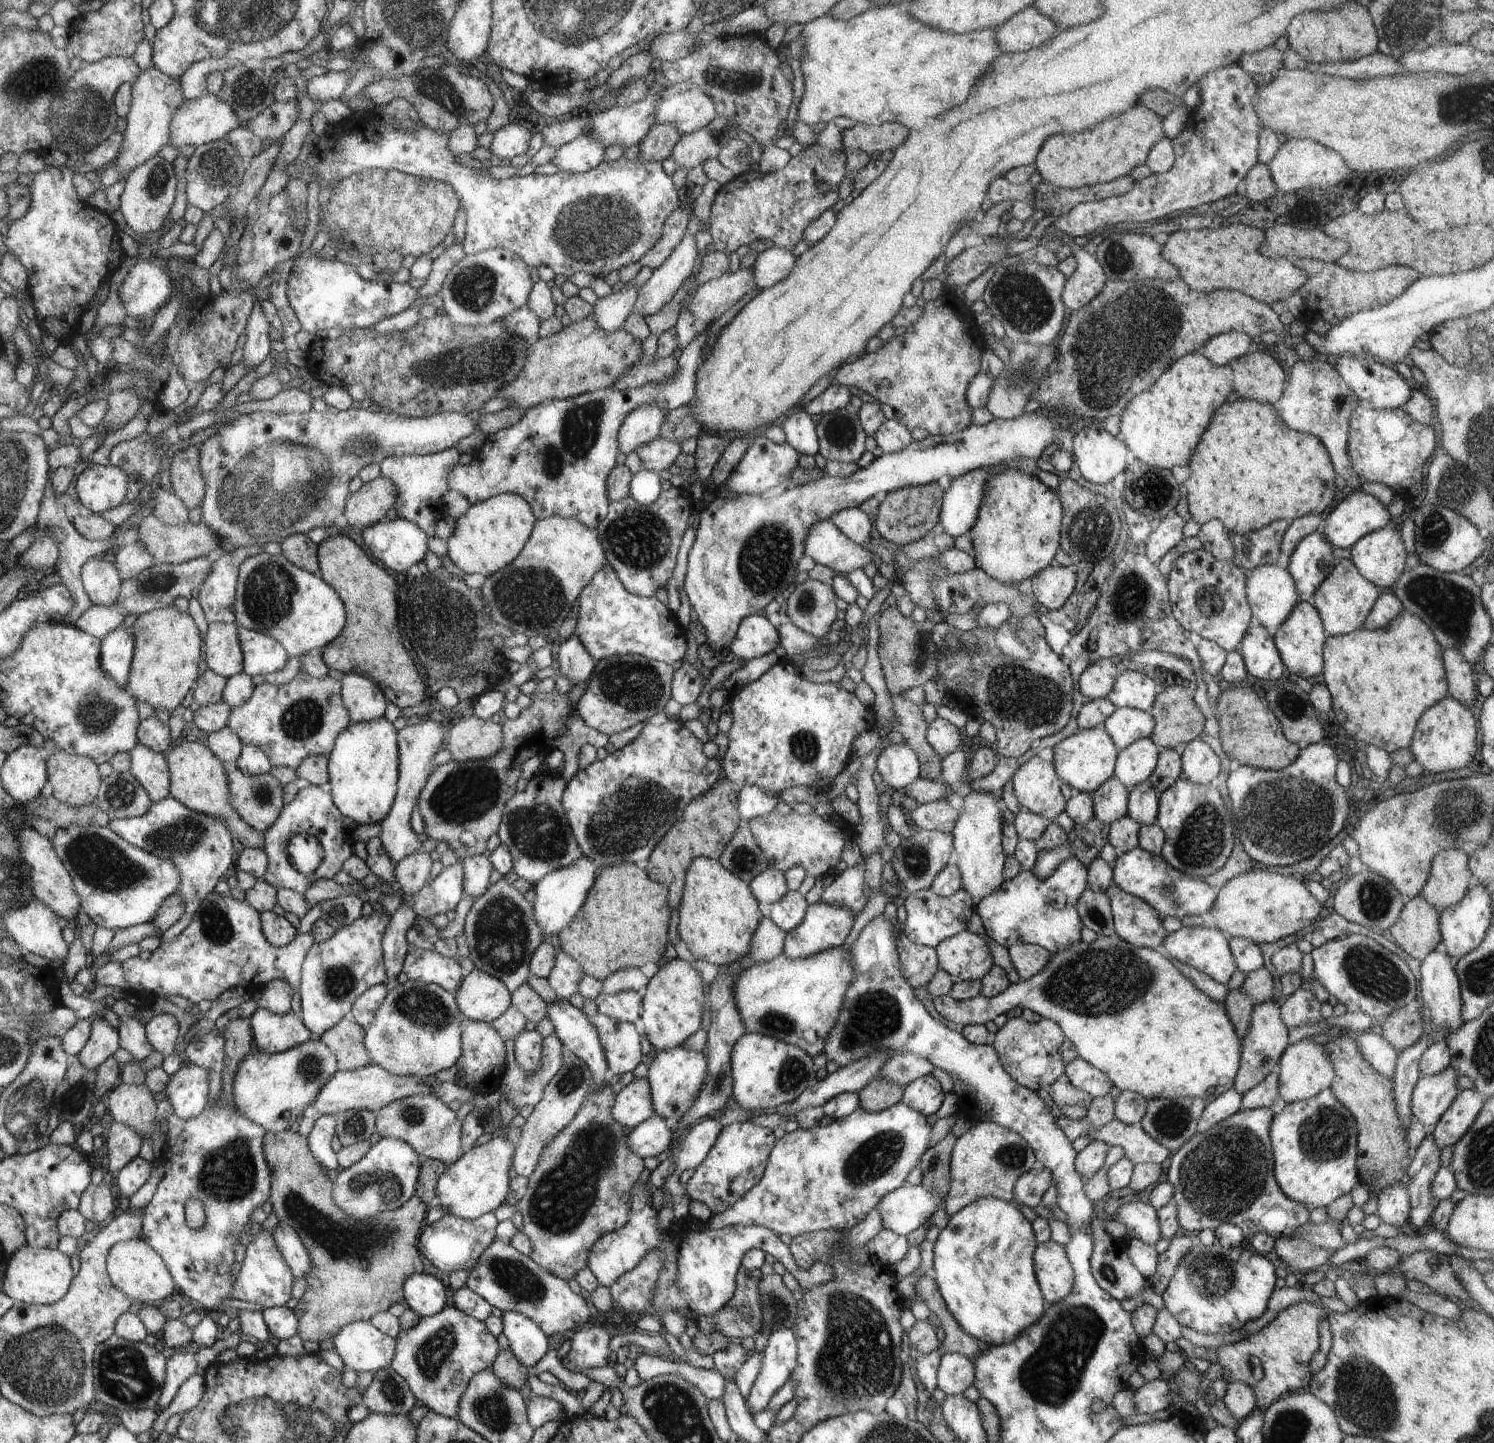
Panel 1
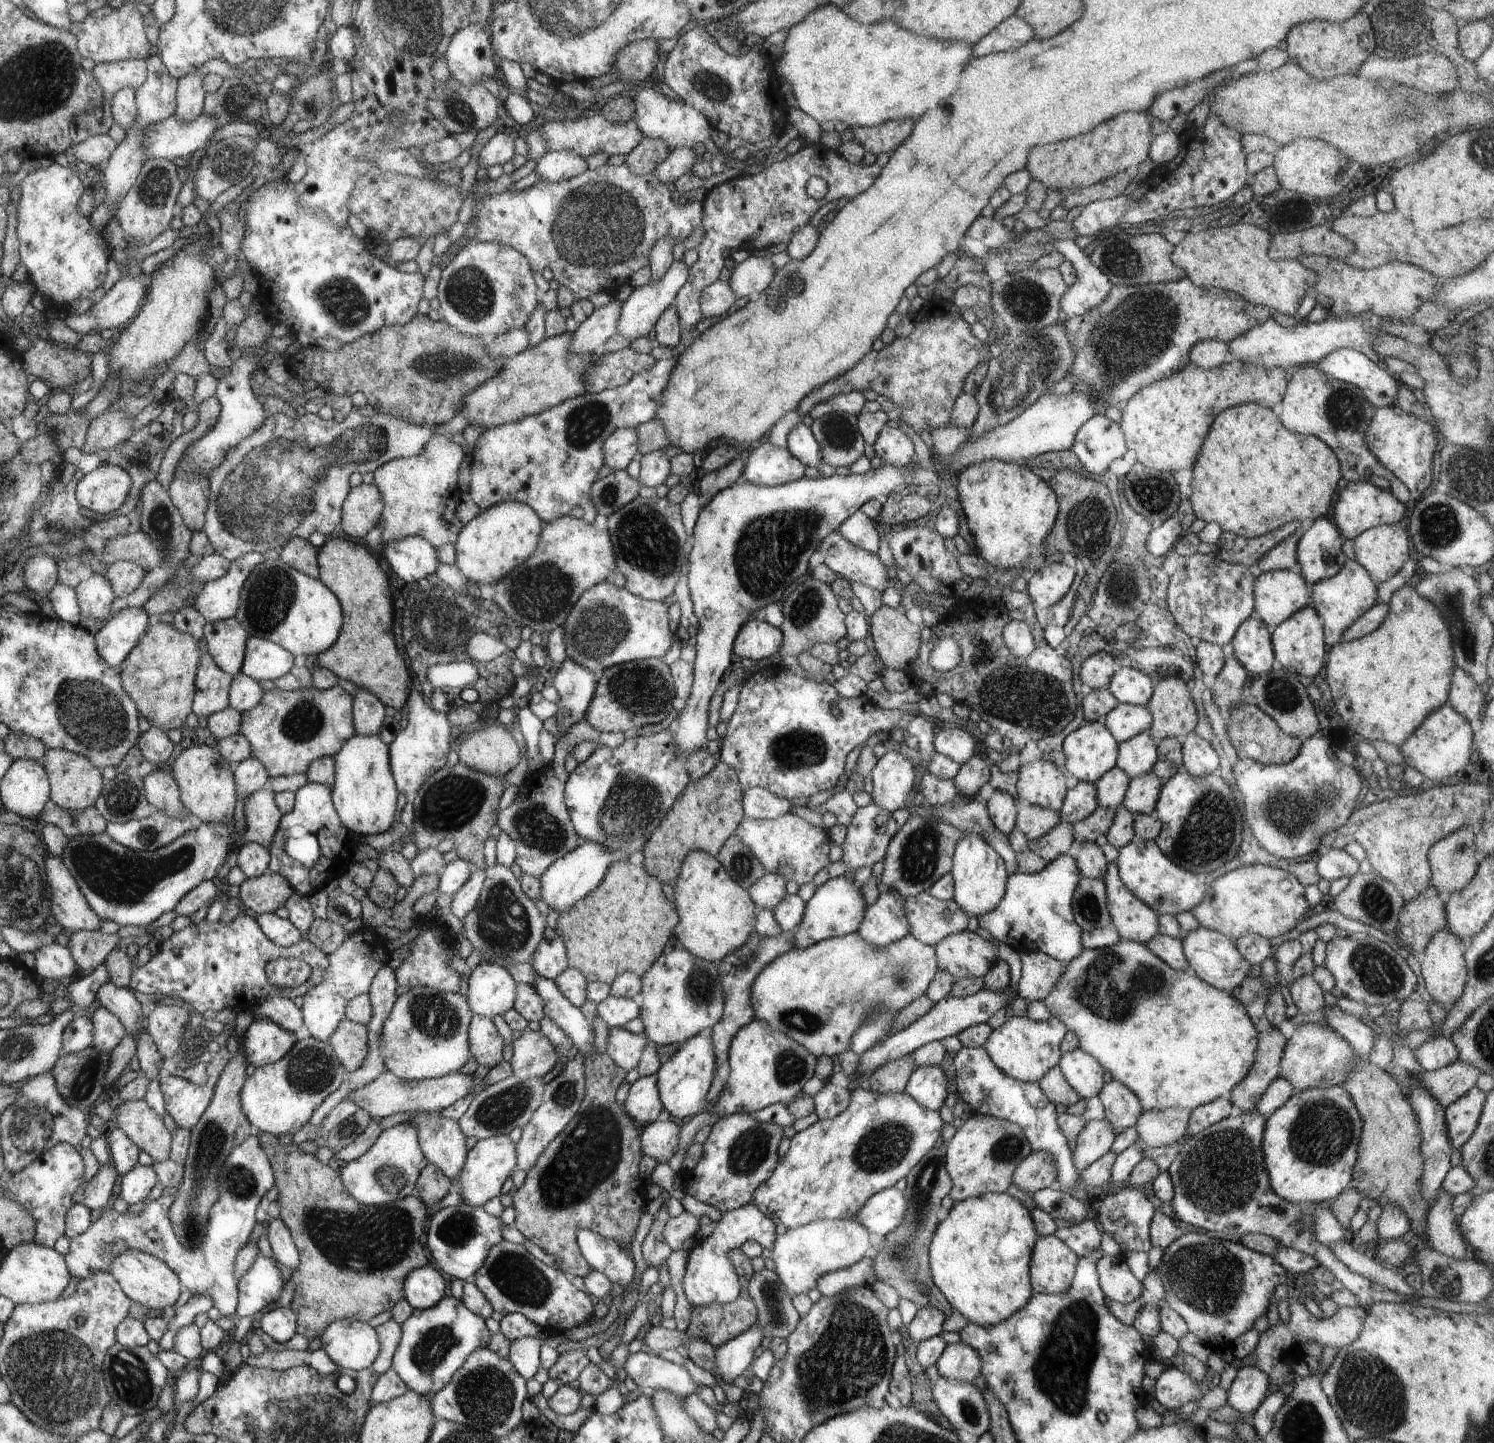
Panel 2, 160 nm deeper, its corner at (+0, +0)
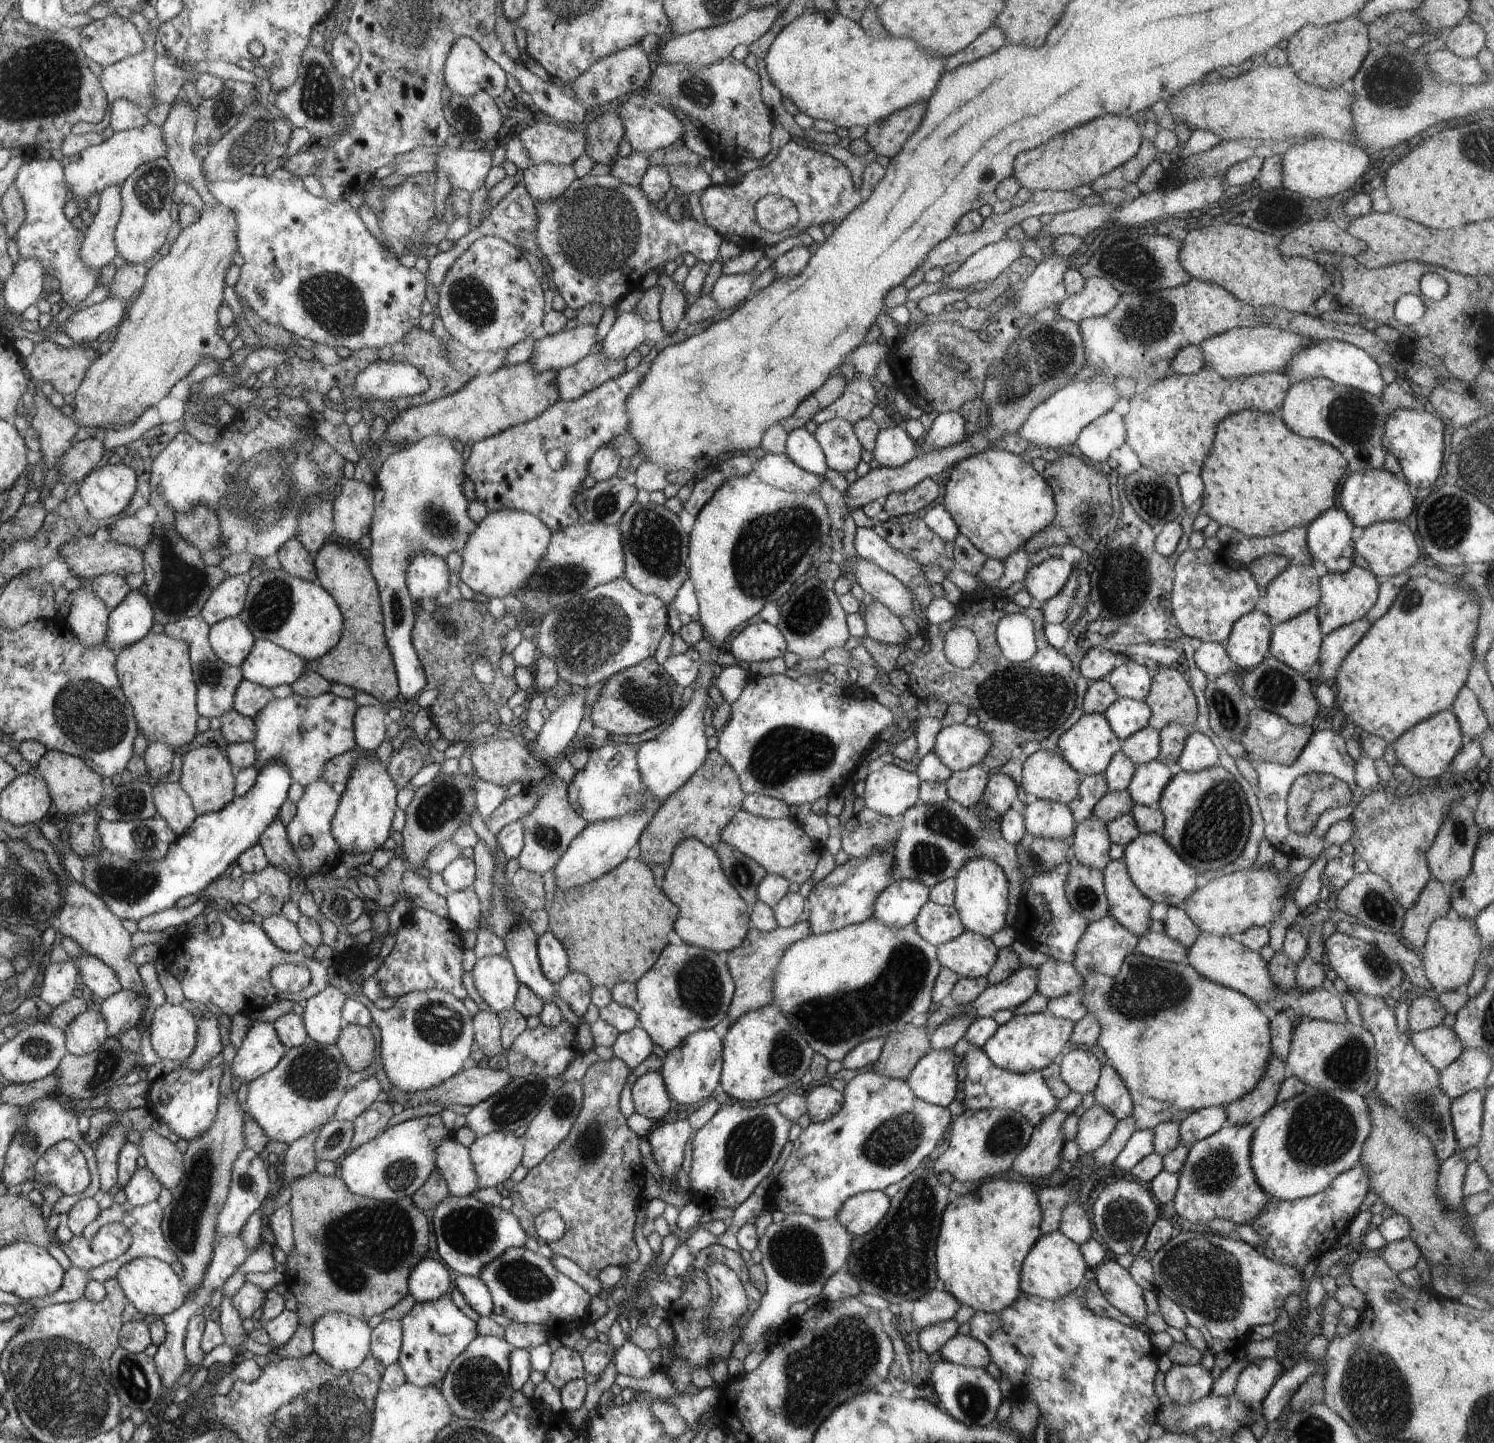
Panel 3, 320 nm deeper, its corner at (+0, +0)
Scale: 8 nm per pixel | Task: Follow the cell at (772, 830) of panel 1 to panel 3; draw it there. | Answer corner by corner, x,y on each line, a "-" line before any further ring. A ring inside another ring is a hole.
743,808
736,813
728,826
720,833
720,842
729,844
754,862
760,863
768,873
787,878
791,883
802,885
808,880
816,868
824,845
813,841
800,826
800,822
792,815
782,819
767,819
750,814

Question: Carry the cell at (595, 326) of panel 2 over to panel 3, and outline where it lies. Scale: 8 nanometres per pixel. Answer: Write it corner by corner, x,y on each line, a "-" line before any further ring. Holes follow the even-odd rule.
578,325
574,329
564,329
551,335
540,332
527,362
536,373
557,373
590,354
597,342
596,329
590,325

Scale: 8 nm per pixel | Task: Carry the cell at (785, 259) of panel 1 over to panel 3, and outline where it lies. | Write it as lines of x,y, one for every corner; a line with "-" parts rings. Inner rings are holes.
721,275
715,282
711,291
711,297
717,302
718,311
724,308
734,308
740,302
746,301
746,297
752,288
752,283
756,278
751,275

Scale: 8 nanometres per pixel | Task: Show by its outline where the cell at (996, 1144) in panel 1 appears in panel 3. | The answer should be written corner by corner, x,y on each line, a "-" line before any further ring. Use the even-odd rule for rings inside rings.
1007,1108
966,1109
953,1120
945,1137
948,1141
948,1149
932,1163
932,1166
940,1172
950,1172
958,1182
978,1182
978,1180
984,1182
985,1179
997,1177
1000,1172
1010,1172
1014,1159
1028,1144
1033,1130
1033,1124
1023,1114
1009,1111

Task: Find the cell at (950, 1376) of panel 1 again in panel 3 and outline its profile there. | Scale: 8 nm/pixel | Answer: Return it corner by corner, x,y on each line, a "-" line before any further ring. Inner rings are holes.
956,1333
939,1351
942,1359
962,1366
986,1368
991,1362
990,1351
972,1335

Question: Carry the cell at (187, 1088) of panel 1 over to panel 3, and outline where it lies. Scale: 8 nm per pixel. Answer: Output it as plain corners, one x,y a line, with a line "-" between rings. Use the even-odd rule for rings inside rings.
219,1066
204,1068
202,1071
193,1071
186,1067
174,1069
150,1082
145,1106
153,1116
165,1122
170,1131
189,1143
202,1137
215,1124
219,1108
220,1078
222,1070

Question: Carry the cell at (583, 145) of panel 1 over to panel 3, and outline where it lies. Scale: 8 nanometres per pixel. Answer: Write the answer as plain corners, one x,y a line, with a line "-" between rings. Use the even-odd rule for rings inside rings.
540,163
524,169
524,180
521,183
533,198
534,204
538,201
549,203
563,195
577,178
571,165

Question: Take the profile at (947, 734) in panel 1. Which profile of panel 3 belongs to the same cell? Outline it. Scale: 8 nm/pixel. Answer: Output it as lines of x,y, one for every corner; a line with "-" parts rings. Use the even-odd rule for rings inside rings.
960,723
938,731
933,751
955,773
974,765
983,766
982,760
993,753
992,748
992,739
985,730

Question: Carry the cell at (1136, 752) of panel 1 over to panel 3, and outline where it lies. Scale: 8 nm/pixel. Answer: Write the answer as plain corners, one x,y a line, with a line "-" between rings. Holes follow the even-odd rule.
1149,724
1123,740
1121,749
1130,757
1136,767
1139,764
1150,762
1152,759
1158,759
1161,749
1159,730

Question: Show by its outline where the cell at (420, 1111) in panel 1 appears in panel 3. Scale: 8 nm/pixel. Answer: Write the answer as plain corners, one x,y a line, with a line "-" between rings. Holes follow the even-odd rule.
454,1138
443,1141
437,1149
437,1166
446,1181
449,1194
455,1197
468,1197
480,1189
479,1176
468,1149

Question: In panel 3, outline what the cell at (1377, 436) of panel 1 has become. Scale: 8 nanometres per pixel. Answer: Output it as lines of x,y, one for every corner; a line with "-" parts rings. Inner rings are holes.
1397,408
1393,414
1389,414
1383,445
1398,459
1408,483
1416,484
1418,488
1428,488
1438,480
1444,460
1444,426
1440,417
1427,410

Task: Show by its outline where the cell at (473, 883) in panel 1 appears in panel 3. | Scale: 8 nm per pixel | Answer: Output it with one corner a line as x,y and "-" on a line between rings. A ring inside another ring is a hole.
449,891
447,907
448,918
464,932
477,932
481,924
481,904
475,892

